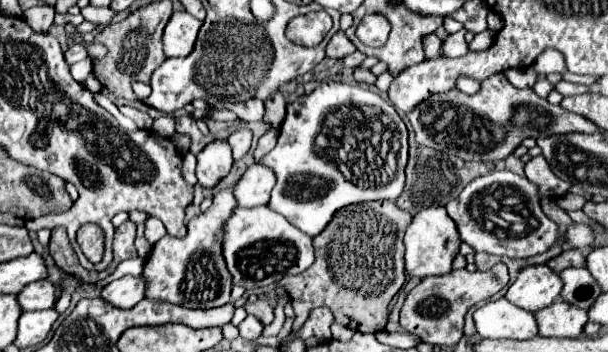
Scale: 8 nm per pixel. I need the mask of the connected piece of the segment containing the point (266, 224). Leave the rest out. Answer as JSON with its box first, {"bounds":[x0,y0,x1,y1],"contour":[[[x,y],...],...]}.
{"bounds":[223,205,313,289],"contour":[[[267,205],[251,207],[251,209],[241,209],[237,207],[231,219],[225,223],[225,237],[223,237],[223,255],[229,267],[229,273],[233,275],[235,285],[243,285],[245,289],[255,289],[255,287],[267,287],[273,283],[279,283],[281,277],[285,275],[299,275],[313,263],[313,245],[311,237],[303,231],[299,231],[295,225],[291,225],[283,215],[275,213]]]}

